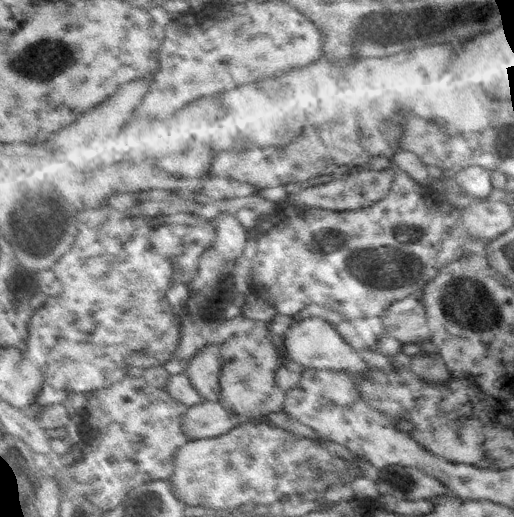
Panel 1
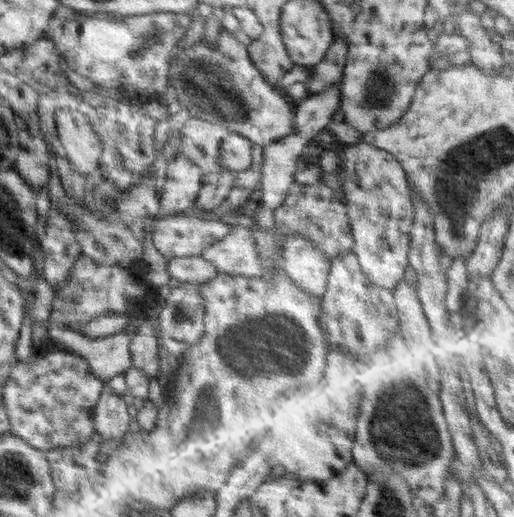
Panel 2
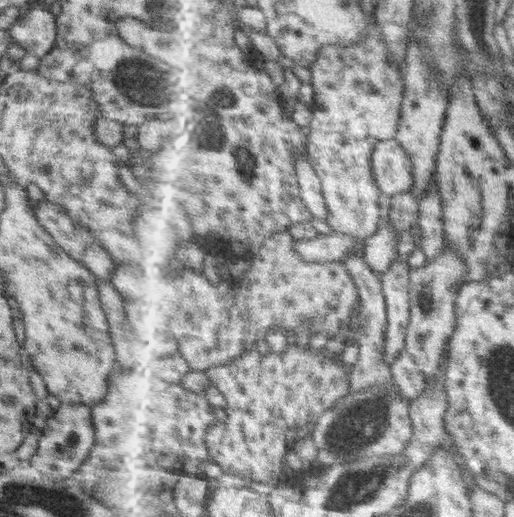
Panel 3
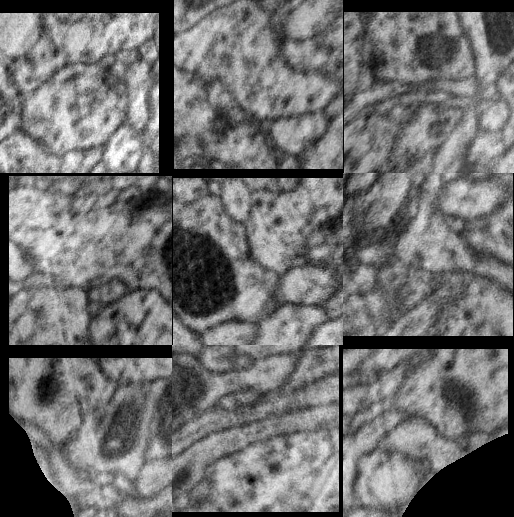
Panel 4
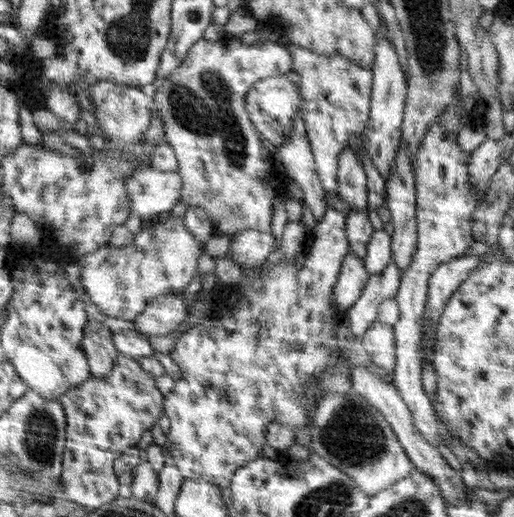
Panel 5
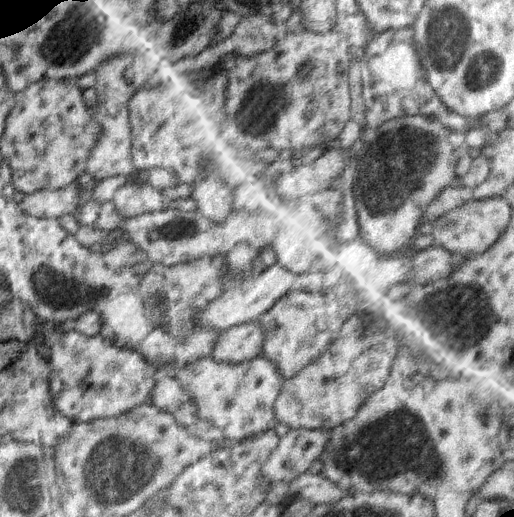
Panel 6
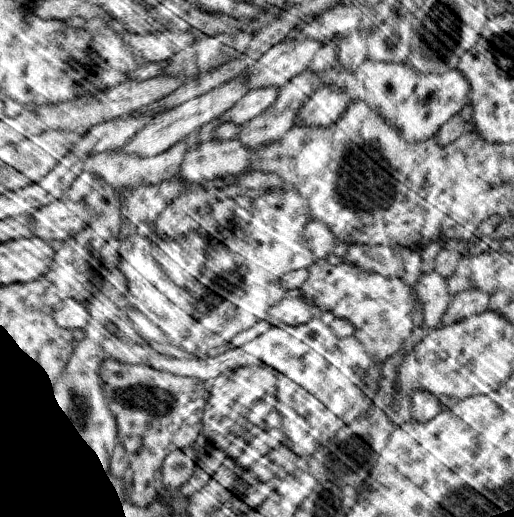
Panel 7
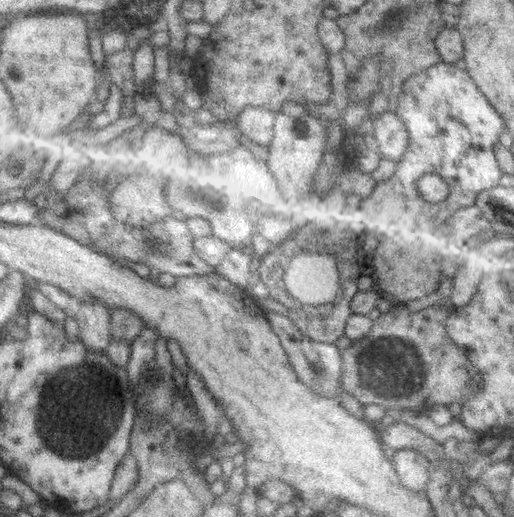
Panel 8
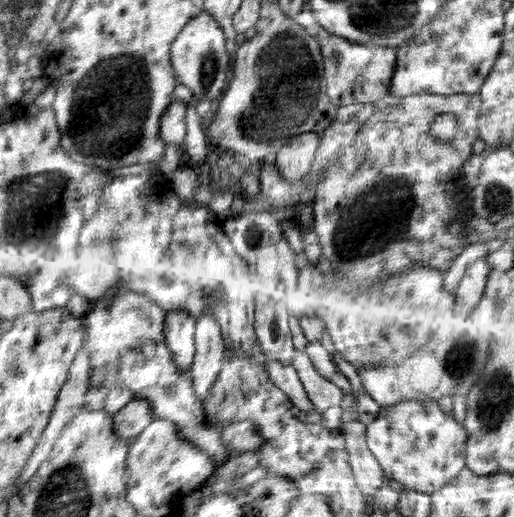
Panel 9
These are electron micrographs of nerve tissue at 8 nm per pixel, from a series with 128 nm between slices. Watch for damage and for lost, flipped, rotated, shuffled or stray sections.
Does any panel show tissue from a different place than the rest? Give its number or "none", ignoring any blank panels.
8

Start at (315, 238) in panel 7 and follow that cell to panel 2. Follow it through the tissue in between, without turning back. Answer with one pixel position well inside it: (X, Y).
(191, 268)

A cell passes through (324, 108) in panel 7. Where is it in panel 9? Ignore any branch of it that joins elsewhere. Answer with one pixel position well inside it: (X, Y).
(131, 419)

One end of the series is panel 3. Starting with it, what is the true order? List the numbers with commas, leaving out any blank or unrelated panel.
3, 1, 5, 7, 4, 2, 6, 9

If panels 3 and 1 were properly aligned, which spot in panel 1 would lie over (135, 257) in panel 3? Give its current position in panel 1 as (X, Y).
(298, 373)

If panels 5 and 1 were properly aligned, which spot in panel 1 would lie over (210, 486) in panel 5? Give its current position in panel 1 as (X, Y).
(29, 370)

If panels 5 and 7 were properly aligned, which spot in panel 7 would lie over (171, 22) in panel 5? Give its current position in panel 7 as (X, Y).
(132, 368)

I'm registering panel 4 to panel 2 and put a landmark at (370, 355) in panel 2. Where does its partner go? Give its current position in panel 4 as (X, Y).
(236, 350)

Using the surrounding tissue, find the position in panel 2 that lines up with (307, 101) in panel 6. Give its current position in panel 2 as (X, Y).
(109, 143)

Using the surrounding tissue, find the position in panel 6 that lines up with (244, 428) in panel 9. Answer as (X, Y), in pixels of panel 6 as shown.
(99, 302)

